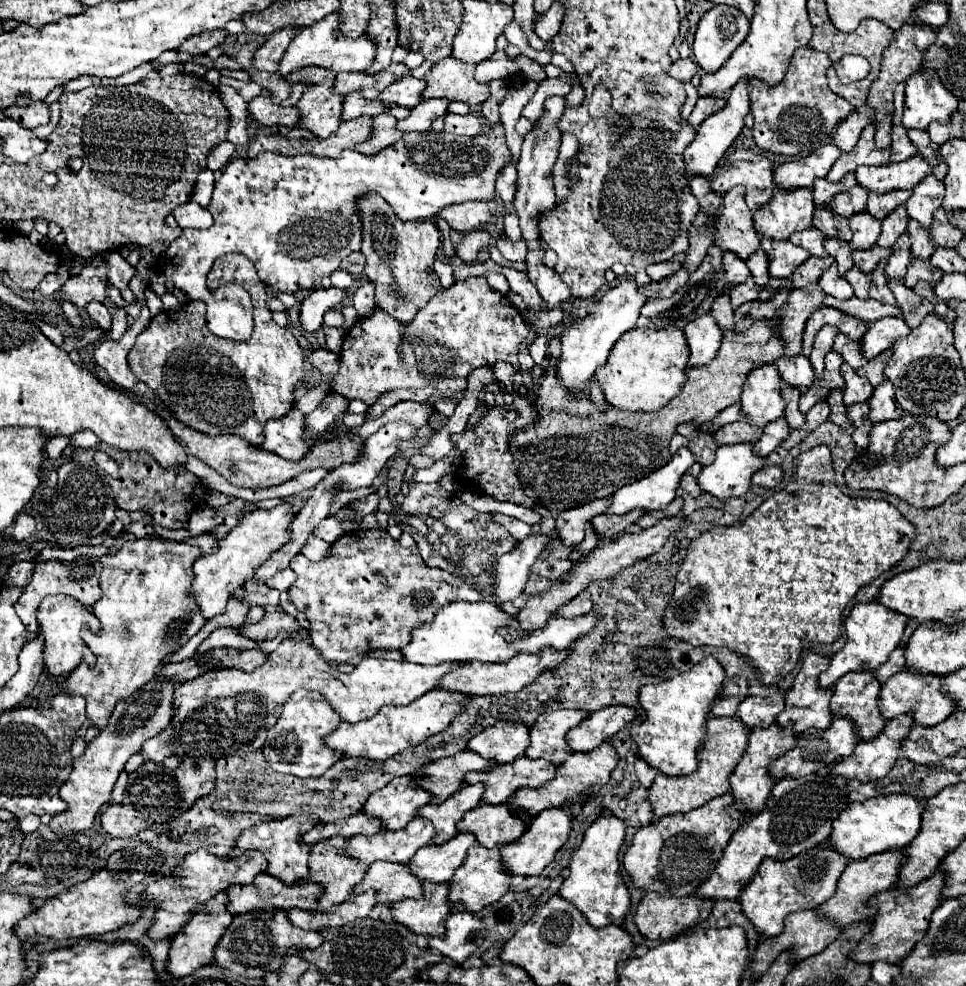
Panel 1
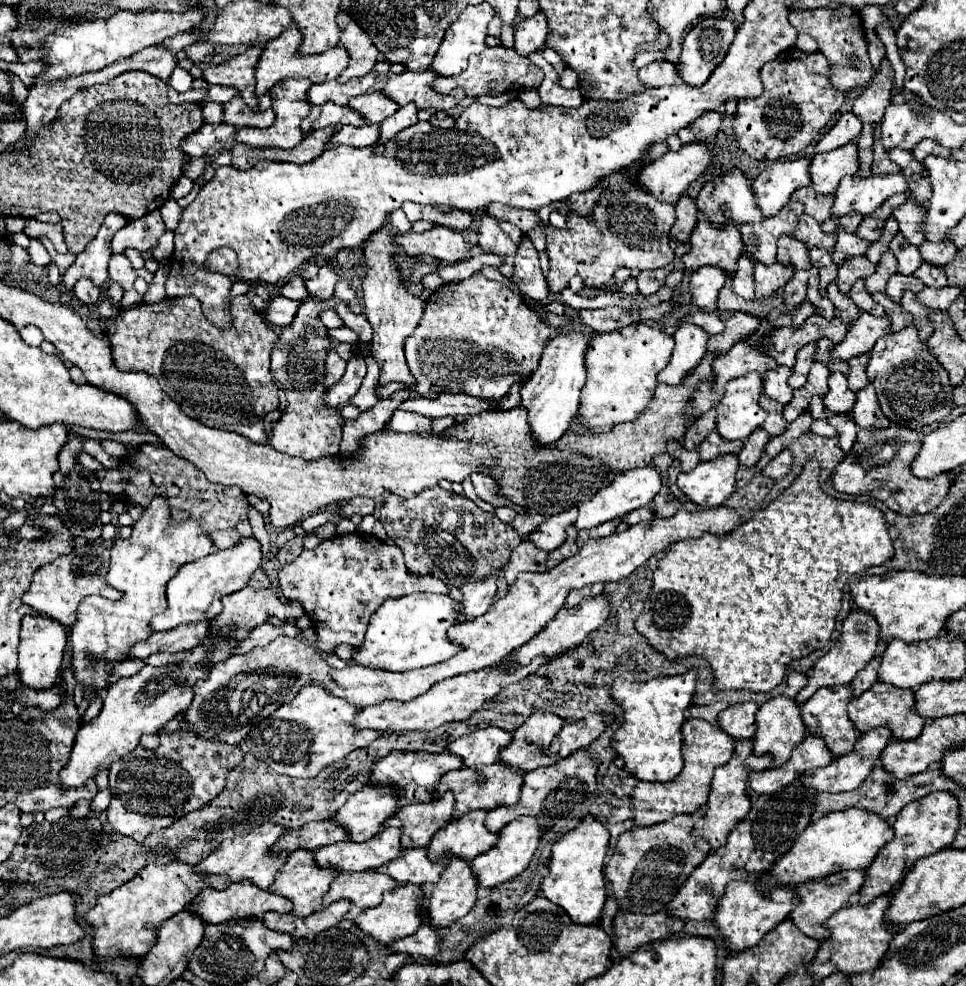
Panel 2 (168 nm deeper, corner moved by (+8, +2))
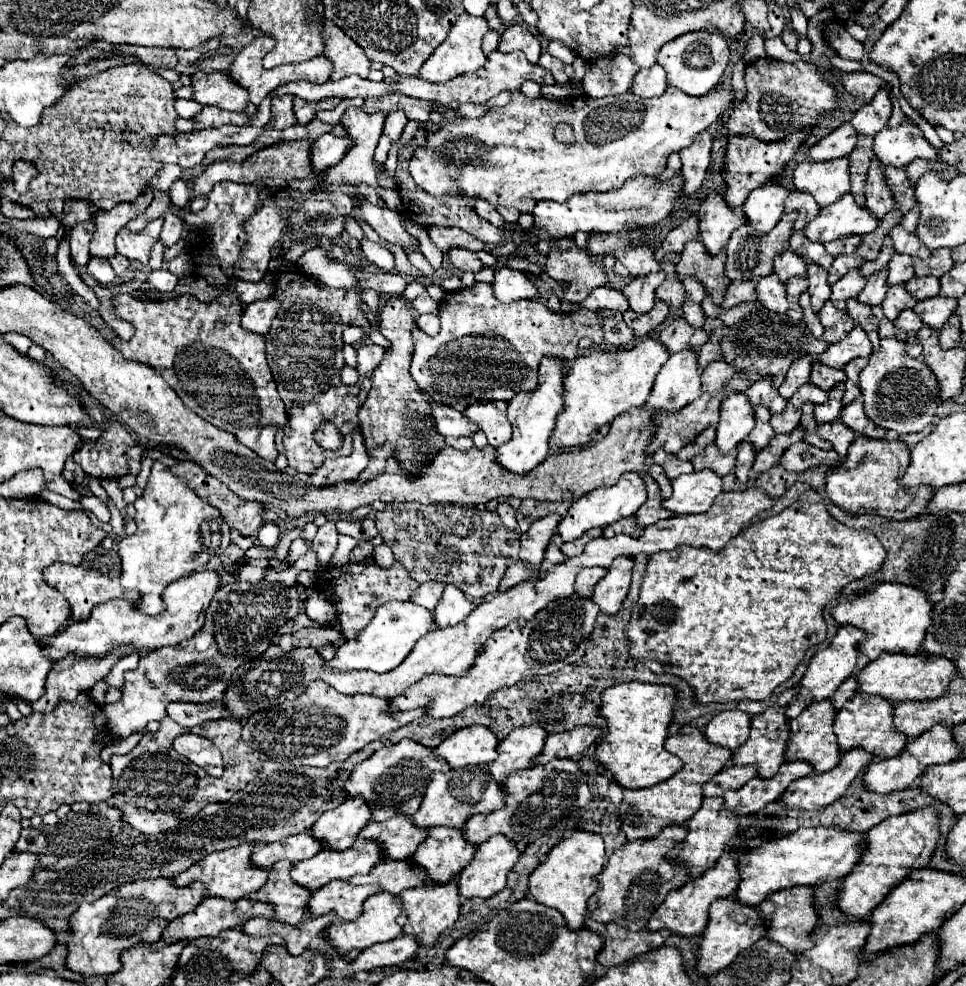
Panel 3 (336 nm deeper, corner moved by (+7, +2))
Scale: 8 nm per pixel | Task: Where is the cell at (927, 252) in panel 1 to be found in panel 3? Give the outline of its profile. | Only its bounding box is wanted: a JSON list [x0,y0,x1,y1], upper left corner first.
[888,253,914,285]

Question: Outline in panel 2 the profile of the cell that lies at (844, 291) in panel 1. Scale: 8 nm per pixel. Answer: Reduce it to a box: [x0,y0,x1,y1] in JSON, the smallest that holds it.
[817,295,835,321]

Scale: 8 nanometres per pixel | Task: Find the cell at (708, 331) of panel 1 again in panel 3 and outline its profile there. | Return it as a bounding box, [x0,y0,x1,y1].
[646,349,702,413]

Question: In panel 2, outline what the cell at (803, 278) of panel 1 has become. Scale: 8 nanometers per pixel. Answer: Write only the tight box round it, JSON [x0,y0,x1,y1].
[783,269,815,307]

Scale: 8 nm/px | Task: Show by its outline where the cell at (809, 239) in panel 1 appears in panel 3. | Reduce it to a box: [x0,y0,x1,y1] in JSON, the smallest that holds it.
[774,251,806,283]

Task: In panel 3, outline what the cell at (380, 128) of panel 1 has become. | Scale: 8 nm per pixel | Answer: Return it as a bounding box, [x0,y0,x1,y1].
[310,133,350,171]

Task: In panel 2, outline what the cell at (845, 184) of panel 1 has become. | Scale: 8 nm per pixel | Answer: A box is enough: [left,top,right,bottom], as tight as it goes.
[791,187,835,221]

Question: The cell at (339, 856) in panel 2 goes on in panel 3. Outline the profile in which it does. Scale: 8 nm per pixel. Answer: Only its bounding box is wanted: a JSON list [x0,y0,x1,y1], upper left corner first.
[290,839,382,891]

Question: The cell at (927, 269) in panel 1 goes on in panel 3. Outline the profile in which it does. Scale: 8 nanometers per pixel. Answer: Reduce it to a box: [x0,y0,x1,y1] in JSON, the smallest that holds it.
[882,285,916,321]

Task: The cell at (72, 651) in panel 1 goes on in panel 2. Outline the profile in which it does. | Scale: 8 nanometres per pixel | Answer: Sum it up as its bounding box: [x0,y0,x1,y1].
[19,615,67,689]

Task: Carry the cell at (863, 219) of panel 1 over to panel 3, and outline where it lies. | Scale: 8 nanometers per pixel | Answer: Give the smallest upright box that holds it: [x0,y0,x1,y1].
[828,253,864,285]

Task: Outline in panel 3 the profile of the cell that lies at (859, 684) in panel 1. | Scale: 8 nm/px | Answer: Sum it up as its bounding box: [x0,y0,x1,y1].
[786,701,840,773]

